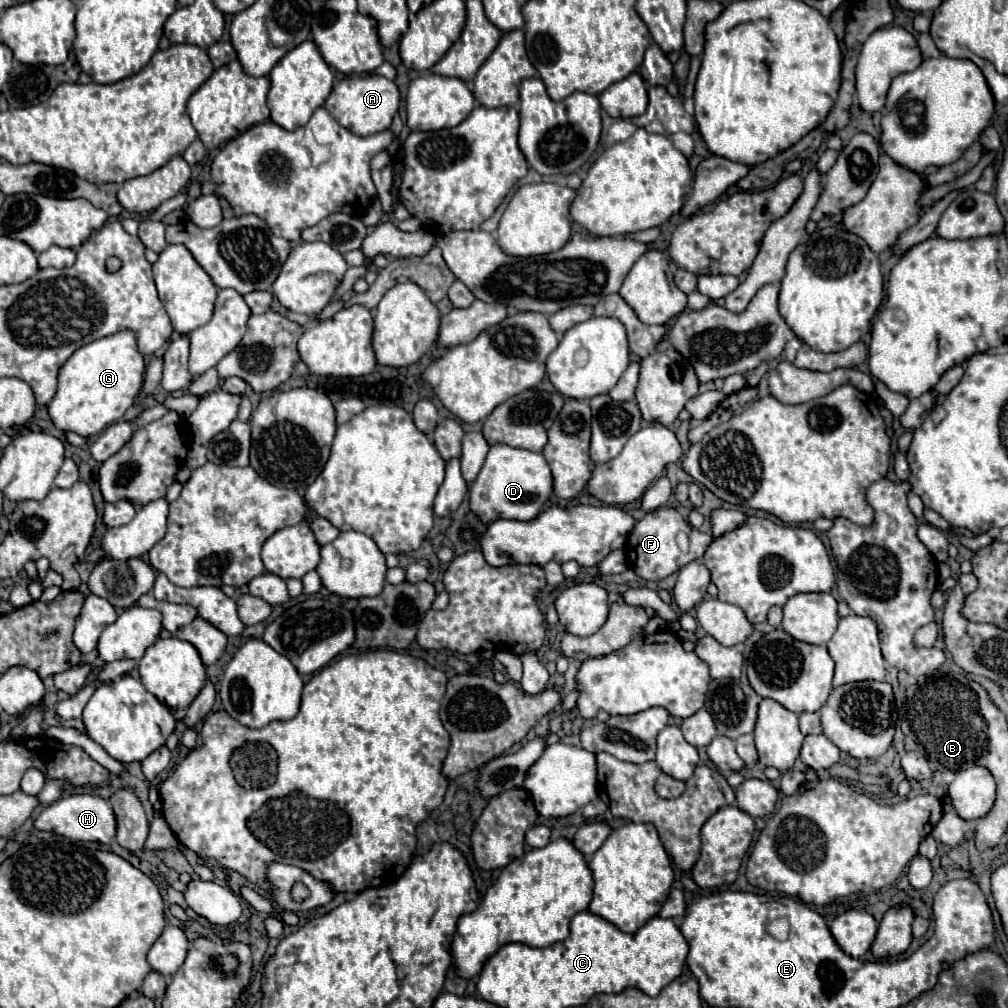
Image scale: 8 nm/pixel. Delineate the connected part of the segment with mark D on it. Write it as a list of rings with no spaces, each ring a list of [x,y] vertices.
[[[492,445],[476,481],[470,487],[470,509],[482,523],[496,519],[534,519],[552,493],[552,471],[542,453],[514,449],[510,445]]]

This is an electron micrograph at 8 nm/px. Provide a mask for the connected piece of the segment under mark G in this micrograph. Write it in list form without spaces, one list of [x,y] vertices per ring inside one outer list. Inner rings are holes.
[[[120,331],[96,339],[74,351],[62,365],[58,375],[58,391],[48,405],[48,415],[62,431],[74,431],[82,437],[98,435],[110,423],[124,417],[142,387],[144,373],[146,361],[136,347],[136,335],[132,335],[132,331]]]

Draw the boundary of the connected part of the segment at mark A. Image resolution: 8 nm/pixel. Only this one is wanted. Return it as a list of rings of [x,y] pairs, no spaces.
[[[382,75],[346,77],[334,85],[324,107],[342,127],[348,127],[348,131],[366,137],[366,135],[386,131],[390,127],[390,123],[400,107],[400,91],[394,81],[390,81]]]

